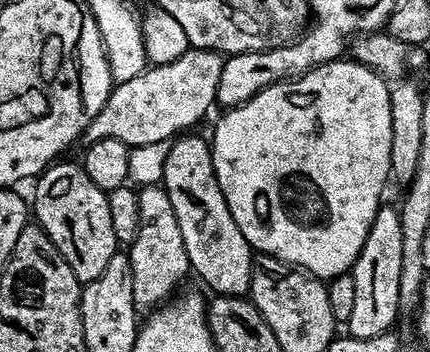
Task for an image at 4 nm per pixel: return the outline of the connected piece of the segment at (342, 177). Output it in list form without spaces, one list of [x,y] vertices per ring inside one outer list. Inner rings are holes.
[[[349,57],[334,59],[331,63],[324,63],[318,67],[312,67],[305,75],[300,75],[297,79],[287,79],[284,83],[276,83],[267,89],[263,89],[259,93],[255,93],[255,97],[251,97],[246,103],[240,103],[237,107],[230,107],[224,112],[225,116],[217,123],[217,128],[211,134],[211,150],[213,153],[213,164],[215,165],[215,177],[219,177],[219,189],[223,189],[223,197],[227,197],[227,205],[231,209],[231,217],[235,217],[235,225],[239,225],[239,229],[243,229],[243,237],[247,237],[247,241],[253,246],[254,252],[270,255],[279,261],[289,263],[291,266],[302,271],[307,271],[311,275],[316,275],[322,281],[333,279],[337,275],[346,274],[352,268],[353,263],[359,257],[359,253],[363,249],[363,241],[367,239],[367,233],[371,229],[371,221],[375,221],[375,213],[377,208],[382,206],[383,199],[381,194],[385,191],[385,182],[390,182],[389,166],[391,165],[391,101],[389,100],[390,84],[386,82],[382,76],[376,71],[372,71],[370,67],[365,67],[361,63],[354,61]]]

